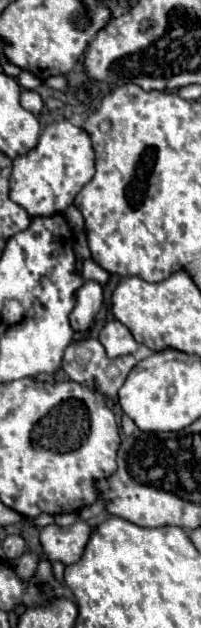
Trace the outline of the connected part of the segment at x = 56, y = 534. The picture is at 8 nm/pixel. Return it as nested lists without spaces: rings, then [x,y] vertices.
[[[76,521],[70,527],[48,525],[40,531],[40,545],[48,561],[72,565],[78,557],[82,557],[86,537],[90,537],[90,525],[86,521]]]

